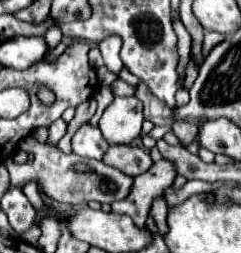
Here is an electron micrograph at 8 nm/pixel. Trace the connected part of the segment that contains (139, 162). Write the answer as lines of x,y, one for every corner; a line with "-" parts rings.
109,145
109,149
103,155
103,161
105,165
115,167
131,177
145,173
153,163
149,153
133,145

